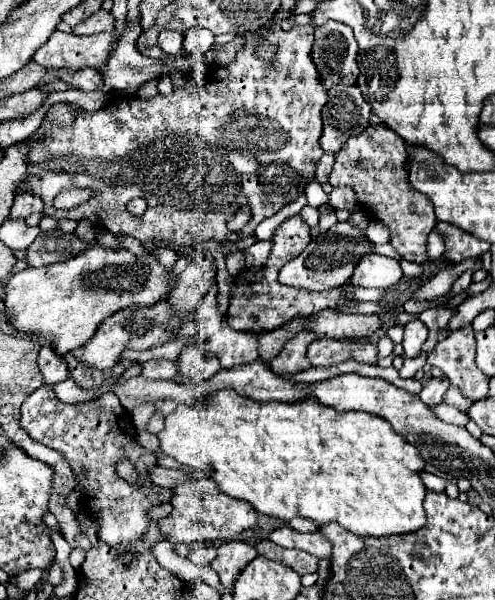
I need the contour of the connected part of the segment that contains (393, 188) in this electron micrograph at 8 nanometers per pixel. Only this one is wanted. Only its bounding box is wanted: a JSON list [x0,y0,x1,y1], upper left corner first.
[329,125,437,263]

